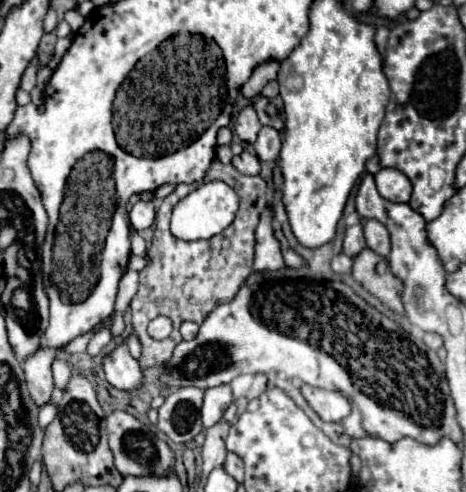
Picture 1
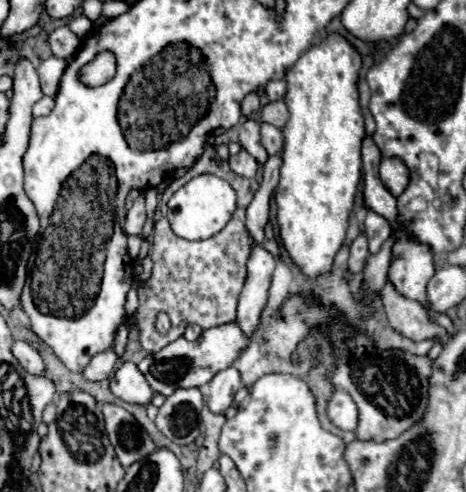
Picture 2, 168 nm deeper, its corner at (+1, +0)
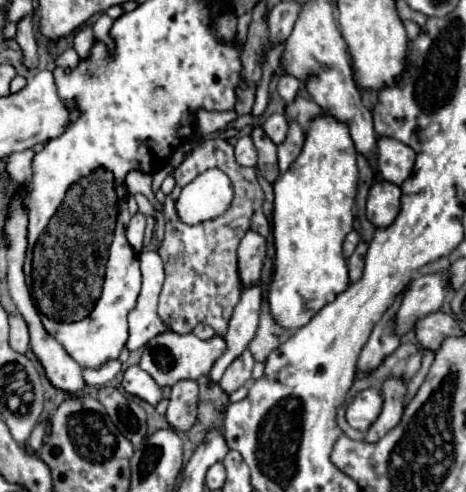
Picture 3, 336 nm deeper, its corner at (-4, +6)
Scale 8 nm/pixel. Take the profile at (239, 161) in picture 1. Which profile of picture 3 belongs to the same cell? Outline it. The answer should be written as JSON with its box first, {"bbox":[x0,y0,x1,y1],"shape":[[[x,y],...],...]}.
{"bbox":[235,137,257,167],"shape":[[[241,137],[235,143],[235,157],[237,157],[237,163],[243,167],[255,167],[257,165],[257,151],[255,151],[251,137]]]}

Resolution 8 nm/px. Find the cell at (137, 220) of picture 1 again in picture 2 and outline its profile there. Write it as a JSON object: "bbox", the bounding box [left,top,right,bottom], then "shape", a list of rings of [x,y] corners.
{"bbox":[124,191,146,237],"shape":[[[140,191],[140,195],[134,199],[132,209],[126,215],[126,223],[124,223],[124,233],[126,235],[138,235],[140,237],[140,233],[142,233],[142,227],[144,227],[144,221],[146,221],[144,197],[146,197],[146,191]]]}

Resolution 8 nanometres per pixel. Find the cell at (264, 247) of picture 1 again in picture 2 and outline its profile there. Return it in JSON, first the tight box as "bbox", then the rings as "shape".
{"bbox":[236,245,276,337],"shape":[[[262,245],[252,249],[248,259],[248,275],[238,299],[238,313],[236,313],[236,323],[246,337],[252,337],[252,333],[258,327],[260,313],[268,299],[274,267],[276,259]]]}

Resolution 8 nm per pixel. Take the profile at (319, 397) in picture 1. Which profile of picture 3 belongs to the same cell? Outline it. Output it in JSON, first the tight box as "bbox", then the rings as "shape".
{"bbox":[345,389,381,431],"shape":[[[363,389],[355,395],[355,399],[349,403],[345,417],[347,423],[353,429],[359,431],[367,431],[371,427],[371,423],[377,419],[379,411],[381,411],[381,395],[377,389]]]}

